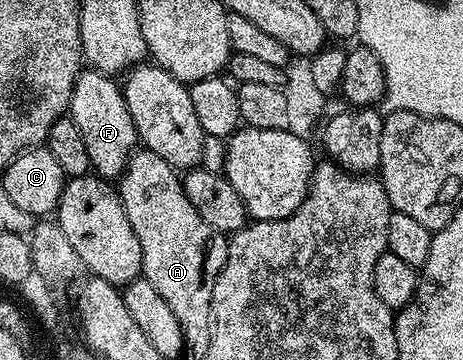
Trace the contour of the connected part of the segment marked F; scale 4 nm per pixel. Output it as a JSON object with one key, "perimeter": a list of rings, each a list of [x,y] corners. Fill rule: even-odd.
{"perimeter":[[[85,68],[74,83],[68,113],[86,142],[86,152],[90,155],[95,176],[119,178],[138,148],[138,138],[134,119],[130,119],[130,107],[126,107],[124,91],[117,78],[98,69]]]}

